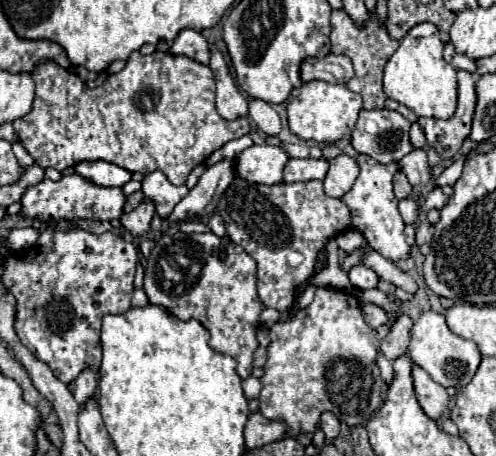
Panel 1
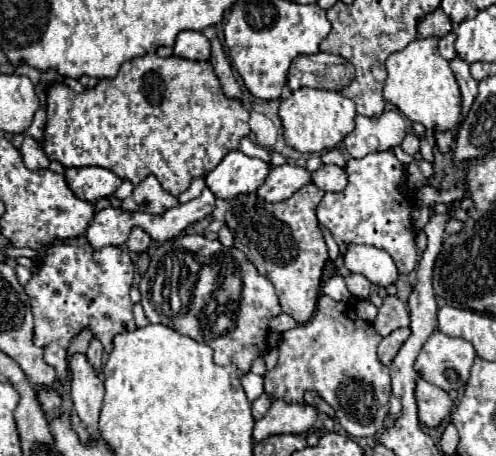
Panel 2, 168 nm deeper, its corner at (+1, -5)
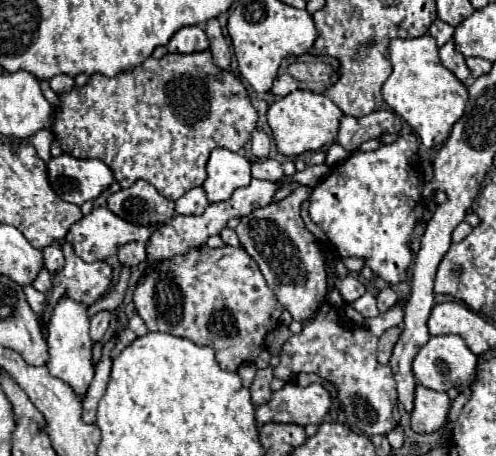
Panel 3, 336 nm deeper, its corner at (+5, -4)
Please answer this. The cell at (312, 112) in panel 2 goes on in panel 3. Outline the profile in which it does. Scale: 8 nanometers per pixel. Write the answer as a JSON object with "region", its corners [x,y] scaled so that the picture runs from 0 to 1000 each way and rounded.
{"region":[[[595,197],[554,219],[538,241],[538,268],[550,289],[554,320],[571,342],[607,342],[615,333],[647,329],[651,320],[671,316],[688,254],[692,246],[655,206],[631,206],[623,197]]]}

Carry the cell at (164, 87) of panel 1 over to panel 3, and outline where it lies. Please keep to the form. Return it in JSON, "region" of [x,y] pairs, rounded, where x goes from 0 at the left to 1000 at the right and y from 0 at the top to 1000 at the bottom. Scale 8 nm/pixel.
{"region":[[[425,110],[389,118],[333,118],[329,127],[296,127],[264,158],[244,158],[232,171],[188,162],[167,193],[147,193],[123,206],[123,232],[107,250],[103,289],[119,303],[127,333],[151,346],[208,351],[244,412],[268,408],[272,395],[296,395],[337,439],[357,439],[413,395],[413,360],[429,325],[482,333],[506,303],[518,272],[518,246],[498,219],[490,180],[462,154],[442,154],[429,140]]]}

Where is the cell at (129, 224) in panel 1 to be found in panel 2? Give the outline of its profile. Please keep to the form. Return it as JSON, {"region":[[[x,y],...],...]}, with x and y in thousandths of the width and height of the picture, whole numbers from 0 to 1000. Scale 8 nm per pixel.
{"region":[[[268,498],[260,524],[256,524],[256,542],[260,550],[268,555],[284,555],[284,550],[296,550],[304,537],[304,520],[284,502],[284,498]]]}

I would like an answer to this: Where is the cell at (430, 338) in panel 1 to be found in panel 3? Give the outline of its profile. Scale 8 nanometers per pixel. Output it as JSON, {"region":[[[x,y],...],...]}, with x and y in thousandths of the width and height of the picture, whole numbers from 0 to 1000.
{"region":[[[877,737],[869,741],[837,781],[833,789],[833,820],[845,842],[857,851],[901,860],[905,851],[933,851],[942,846],[962,816],[962,781],[938,759],[938,750],[925,737]]]}

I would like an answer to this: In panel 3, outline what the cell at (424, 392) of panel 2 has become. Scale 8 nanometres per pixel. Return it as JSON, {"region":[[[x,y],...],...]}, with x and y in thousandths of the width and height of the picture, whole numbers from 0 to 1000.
{"region":[[[841,846],[837,855],[837,895],[829,904],[829,939],[845,952],[881,947],[905,908],[905,868],[897,860],[877,860],[857,846]]]}

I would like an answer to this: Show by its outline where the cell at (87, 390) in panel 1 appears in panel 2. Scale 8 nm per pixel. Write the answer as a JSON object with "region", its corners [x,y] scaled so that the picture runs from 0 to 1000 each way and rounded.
{"region":[[[188,743],[183,757],[179,757],[179,765],[175,765],[175,787],[179,787],[183,805],[188,805],[196,818],[200,818],[200,809],[204,809],[204,783],[208,783],[208,761],[204,761],[204,752],[200,752],[196,743]]]}

